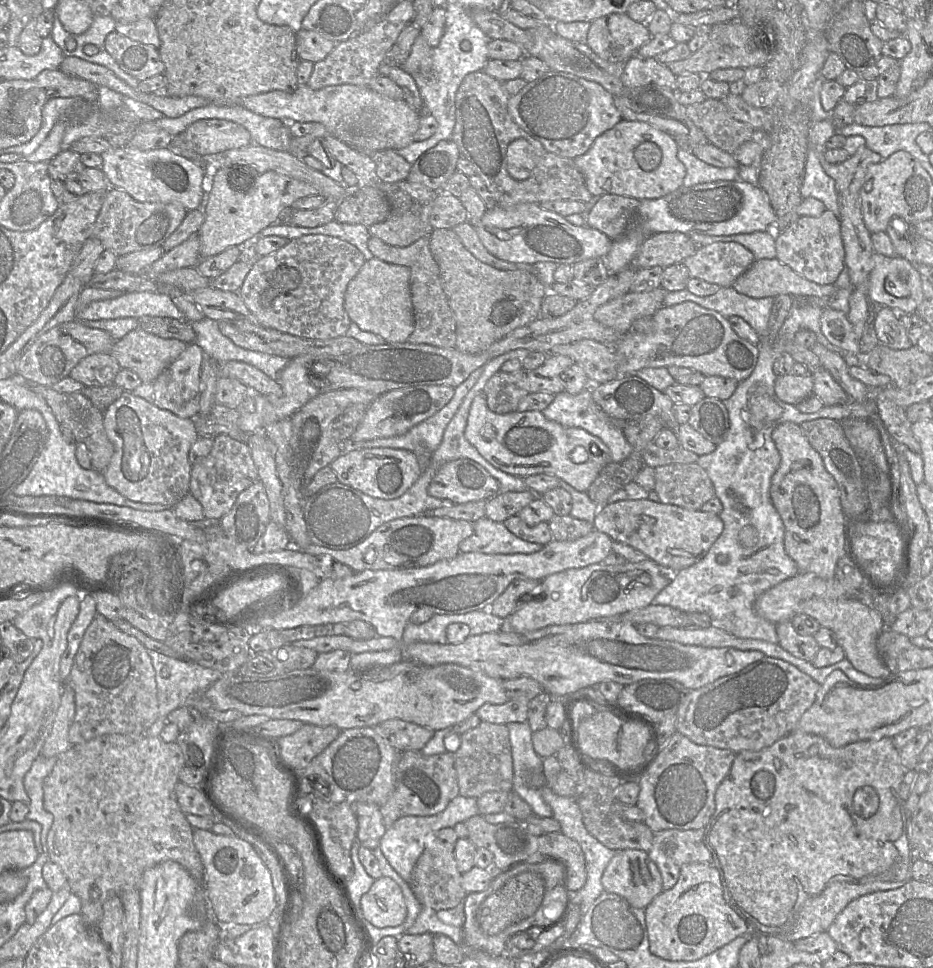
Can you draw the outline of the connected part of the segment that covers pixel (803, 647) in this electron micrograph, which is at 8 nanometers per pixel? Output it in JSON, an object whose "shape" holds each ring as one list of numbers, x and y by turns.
{"shape":[[791,620,776,623,779,645,797,658,812,661,820,649,813,635,799,634]]}

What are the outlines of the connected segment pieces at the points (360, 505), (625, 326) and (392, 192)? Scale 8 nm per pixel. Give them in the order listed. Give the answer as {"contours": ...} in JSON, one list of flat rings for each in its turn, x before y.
{"contours":[[[452,442,443,443,439,450,436,449,431,454,429,463,422,469,419,478,398,498,380,499,371,497,338,481,322,487,311,496,304,497,302,499,302,512,306,524,306,533,311,543,330,549,348,549,364,541,380,525,388,521,403,517,423,516,426,511,453,506,454,503,451,500,436,498,428,493,428,487,437,470,443,464,455,460,455,458,452,459,451,450]],[[661,287,648,292,628,292,599,306,594,312,594,318,624,336,630,332,636,319,653,316,663,306,666,294,667,291]],[[407,179,394,183,380,181,377,188,386,195,391,212,385,221,369,227,371,237,377,237,390,246,407,247,422,237,430,236,434,229,429,217,439,191,431,190,421,184,410,183]]]}

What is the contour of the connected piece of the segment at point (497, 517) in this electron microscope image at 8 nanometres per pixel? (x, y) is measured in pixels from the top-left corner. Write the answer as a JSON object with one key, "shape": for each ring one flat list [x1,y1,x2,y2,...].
{"shape":[[530,489,498,493,486,501,485,517,503,523,507,518,518,515,536,496]]}

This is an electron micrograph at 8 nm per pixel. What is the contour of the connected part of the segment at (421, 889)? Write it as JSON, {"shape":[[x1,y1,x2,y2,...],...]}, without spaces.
{"shape":[[446,827,426,836,425,848,418,858,410,879,410,887,417,900,435,911,452,909,463,903,468,894,462,887,462,874,457,868,454,848,458,836,454,828]]}

